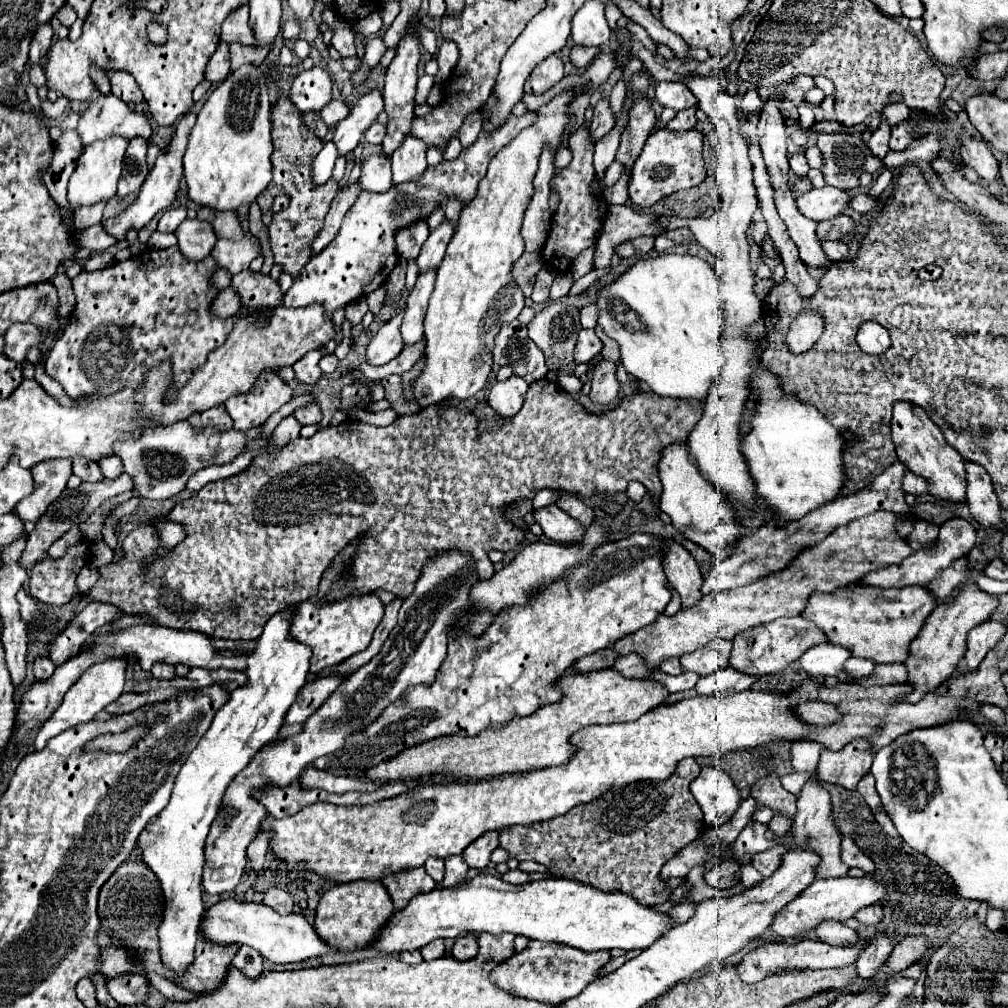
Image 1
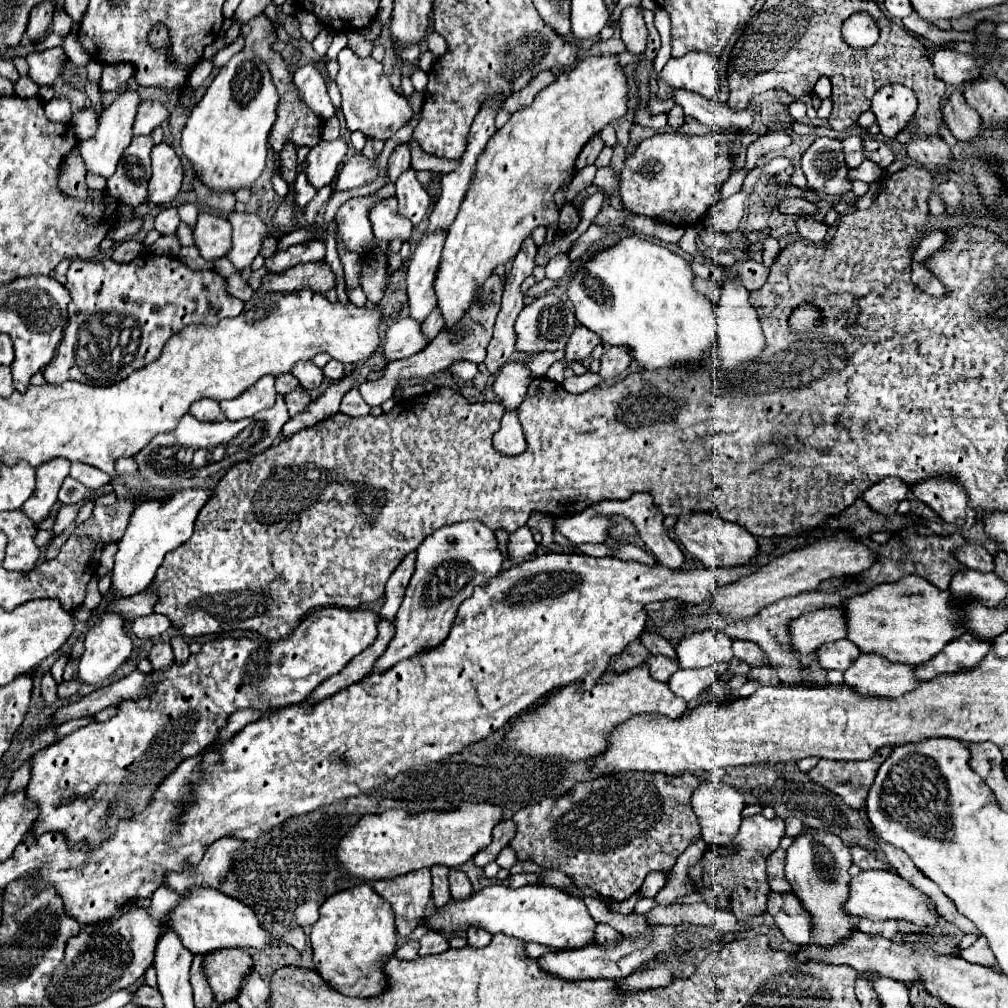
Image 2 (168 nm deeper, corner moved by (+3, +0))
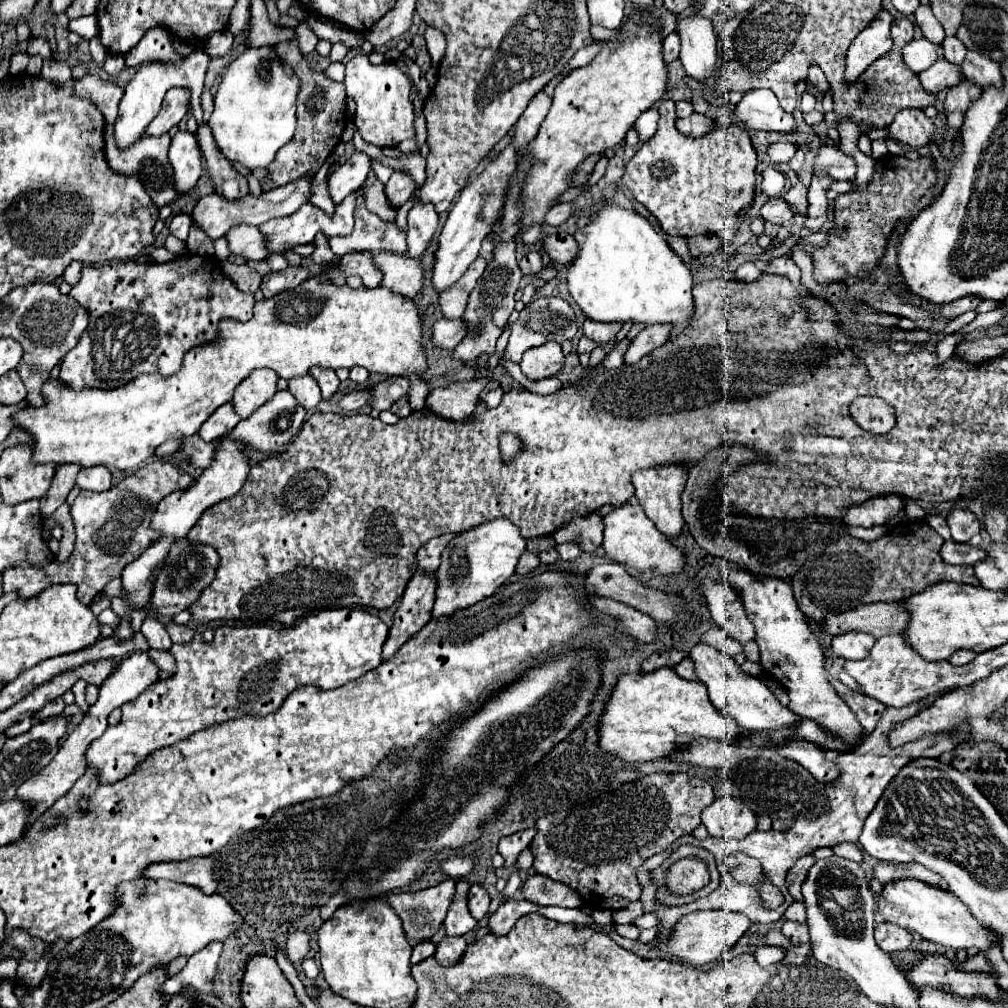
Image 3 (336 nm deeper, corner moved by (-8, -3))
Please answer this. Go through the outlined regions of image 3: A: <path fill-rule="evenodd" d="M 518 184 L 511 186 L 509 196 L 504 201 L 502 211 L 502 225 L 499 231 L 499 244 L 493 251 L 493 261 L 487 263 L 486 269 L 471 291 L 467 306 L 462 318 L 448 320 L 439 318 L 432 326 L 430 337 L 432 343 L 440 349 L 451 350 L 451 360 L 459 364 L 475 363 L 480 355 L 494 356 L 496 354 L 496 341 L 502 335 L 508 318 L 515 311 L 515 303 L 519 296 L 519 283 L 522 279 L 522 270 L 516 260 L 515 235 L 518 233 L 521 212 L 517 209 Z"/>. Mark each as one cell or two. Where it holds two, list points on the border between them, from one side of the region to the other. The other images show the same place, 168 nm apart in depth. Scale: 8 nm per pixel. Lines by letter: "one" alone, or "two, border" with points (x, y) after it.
A: two, border (462, 318), (461, 321), (465, 325), (465, 334), (450, 349)

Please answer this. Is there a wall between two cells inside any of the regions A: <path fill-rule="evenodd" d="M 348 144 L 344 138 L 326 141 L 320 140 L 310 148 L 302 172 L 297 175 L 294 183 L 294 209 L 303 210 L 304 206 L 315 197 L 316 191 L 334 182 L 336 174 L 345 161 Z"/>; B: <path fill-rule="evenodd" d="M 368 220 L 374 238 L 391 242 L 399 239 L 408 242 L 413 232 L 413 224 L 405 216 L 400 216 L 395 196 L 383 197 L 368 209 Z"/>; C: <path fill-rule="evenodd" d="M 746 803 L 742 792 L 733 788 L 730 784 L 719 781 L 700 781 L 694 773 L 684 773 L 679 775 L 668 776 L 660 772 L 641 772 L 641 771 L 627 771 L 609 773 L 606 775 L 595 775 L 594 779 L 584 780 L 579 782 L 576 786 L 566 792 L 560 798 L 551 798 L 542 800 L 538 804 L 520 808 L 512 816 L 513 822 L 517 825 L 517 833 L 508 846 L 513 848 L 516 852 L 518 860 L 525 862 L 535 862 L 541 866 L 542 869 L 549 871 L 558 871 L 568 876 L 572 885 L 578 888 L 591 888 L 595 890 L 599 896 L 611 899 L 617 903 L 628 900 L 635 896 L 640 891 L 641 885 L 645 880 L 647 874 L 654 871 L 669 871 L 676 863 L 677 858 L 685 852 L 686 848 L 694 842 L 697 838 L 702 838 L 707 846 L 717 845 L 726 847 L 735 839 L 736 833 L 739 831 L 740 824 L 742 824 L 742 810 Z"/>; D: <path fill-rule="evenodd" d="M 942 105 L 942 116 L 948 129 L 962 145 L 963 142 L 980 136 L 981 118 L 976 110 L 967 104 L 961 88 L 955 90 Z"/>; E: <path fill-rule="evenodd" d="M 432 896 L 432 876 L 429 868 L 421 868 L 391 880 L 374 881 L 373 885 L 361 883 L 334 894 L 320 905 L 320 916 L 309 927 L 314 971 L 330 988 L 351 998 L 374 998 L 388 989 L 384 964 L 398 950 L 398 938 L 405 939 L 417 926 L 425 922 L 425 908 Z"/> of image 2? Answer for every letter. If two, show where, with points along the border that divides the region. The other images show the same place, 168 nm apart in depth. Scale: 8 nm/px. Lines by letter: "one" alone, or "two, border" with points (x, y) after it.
A: two, border (305, 162), (306, 180), (316, 190)
B: one
C: two, border (700, 781), (689, 800), (692, 813), (698, 822), (700, 837)
D: one
E: two, border (372, 885), (372, 889), (384, 898), (390, 906), (393, 913), (393, 924), (399, 936)

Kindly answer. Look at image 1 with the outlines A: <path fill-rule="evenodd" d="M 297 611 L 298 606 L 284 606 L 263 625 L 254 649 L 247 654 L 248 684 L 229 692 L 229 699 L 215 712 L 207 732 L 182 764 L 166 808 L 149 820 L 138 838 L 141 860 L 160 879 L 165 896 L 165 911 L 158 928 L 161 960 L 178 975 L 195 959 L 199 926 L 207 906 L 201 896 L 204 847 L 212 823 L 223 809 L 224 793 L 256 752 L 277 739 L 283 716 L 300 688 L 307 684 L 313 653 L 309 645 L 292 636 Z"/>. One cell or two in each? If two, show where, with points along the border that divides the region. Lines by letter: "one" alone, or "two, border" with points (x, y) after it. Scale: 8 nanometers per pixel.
A: one

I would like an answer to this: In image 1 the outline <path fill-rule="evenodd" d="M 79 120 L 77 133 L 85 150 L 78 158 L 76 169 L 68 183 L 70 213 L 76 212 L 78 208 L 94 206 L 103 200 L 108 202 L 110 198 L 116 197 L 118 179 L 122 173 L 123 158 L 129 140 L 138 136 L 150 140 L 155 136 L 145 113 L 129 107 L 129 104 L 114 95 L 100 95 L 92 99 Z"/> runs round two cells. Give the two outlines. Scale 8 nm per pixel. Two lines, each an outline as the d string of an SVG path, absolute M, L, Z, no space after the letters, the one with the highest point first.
M100 95L92 99L79 120L77 133L84 149L113 136L127 140L138 136L150 140L155 136L145 113L129 107L114 95Z
M113 136L110 139L99 140L90 144L78 158L76 169L69 179L67 198L69 212L74 213L78 208L94 206L103 200L108 202L110 198L116 197L118 179L122 173L122 163L129 140L122 137Z

